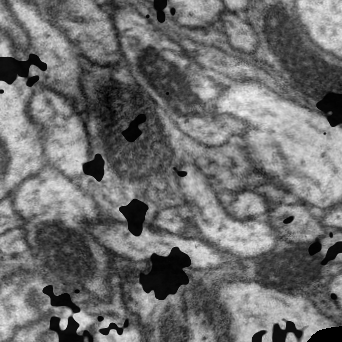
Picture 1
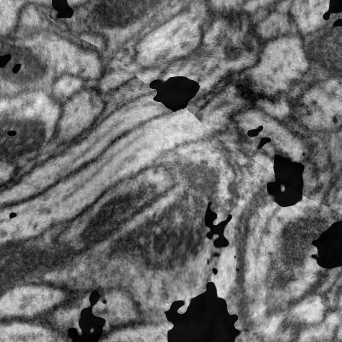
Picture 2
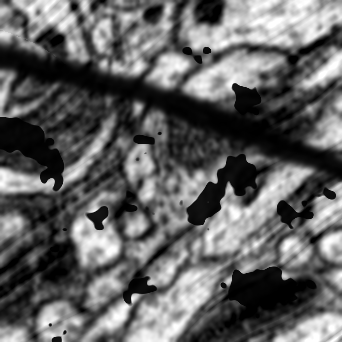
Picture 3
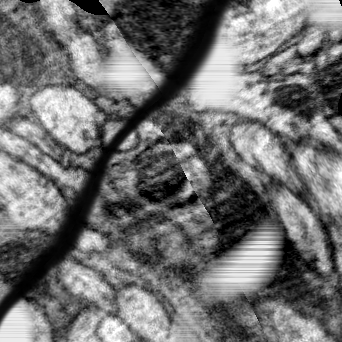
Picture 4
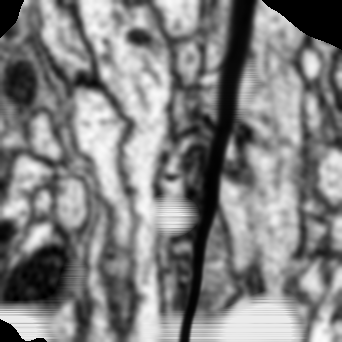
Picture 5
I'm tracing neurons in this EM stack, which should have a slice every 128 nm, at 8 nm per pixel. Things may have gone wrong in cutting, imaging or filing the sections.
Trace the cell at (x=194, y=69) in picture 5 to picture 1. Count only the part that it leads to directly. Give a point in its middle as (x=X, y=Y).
(x=172, y=219)

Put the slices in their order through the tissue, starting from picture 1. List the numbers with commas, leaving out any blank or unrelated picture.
1, 3, 4, 2, 5

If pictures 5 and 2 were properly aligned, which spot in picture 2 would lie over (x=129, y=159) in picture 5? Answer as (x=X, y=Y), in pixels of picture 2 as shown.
(x=161, y=118)

